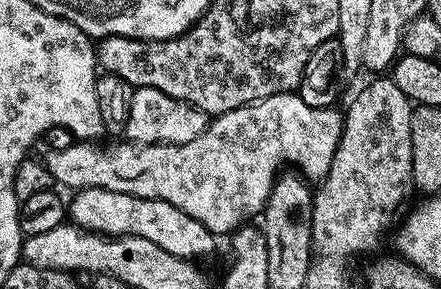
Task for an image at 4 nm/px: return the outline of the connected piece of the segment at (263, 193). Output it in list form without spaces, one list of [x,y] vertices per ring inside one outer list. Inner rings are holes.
[[[296,93],[273,95],[259,103],[249,103],[246,107],[213,116],[207,122],[204,133],[200,133],[196,141],[188,141],[184,145],[135,145],[129,141],[114,141],[111,147],[98,147],[102,145],[94,141],[75,141],[68,145],[68,149],[47,150],[44,162],[51,180],[59,188],[71,187],[71,192],[77,193],[89,187],[99,187],[145,199],[168,201],[168,205],[184,209],[188,217],[196,217],[196,221],[200,221],[200,225],[208,228],[215,237],[229,236],[265,208],[274,188],[274,180],[287,165],[297,169],[310,181],[321,181],[326,176],[342,136],[344,115],[341,110],[334,110],[333,106],[304,105]]]

